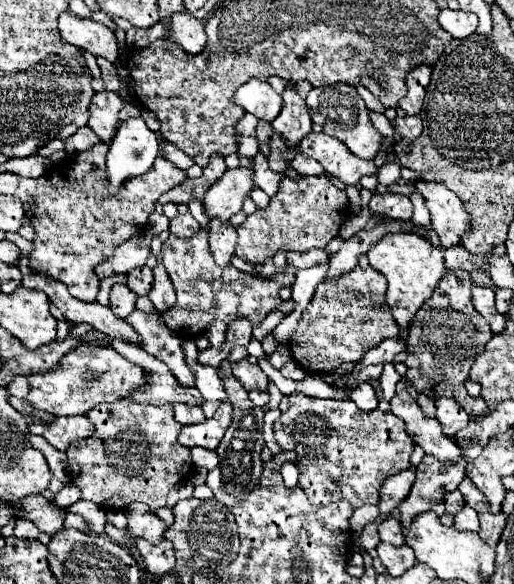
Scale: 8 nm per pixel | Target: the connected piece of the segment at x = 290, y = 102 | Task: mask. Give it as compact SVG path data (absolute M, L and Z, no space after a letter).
M289 80L283 92L283 110L273 120L273 130L287 138L289 144L299 144L303 136L311 132L311 116L305 100L299 96L295 82Z

